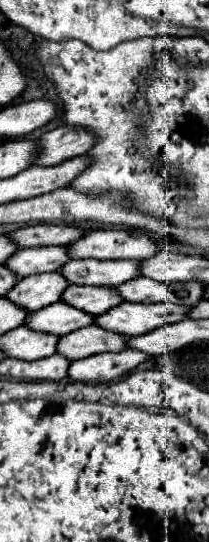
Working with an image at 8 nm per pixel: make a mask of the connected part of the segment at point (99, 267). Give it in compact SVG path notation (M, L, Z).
M69 260L61 274L71 284L89 286L117 286L139 276L139 260Z

